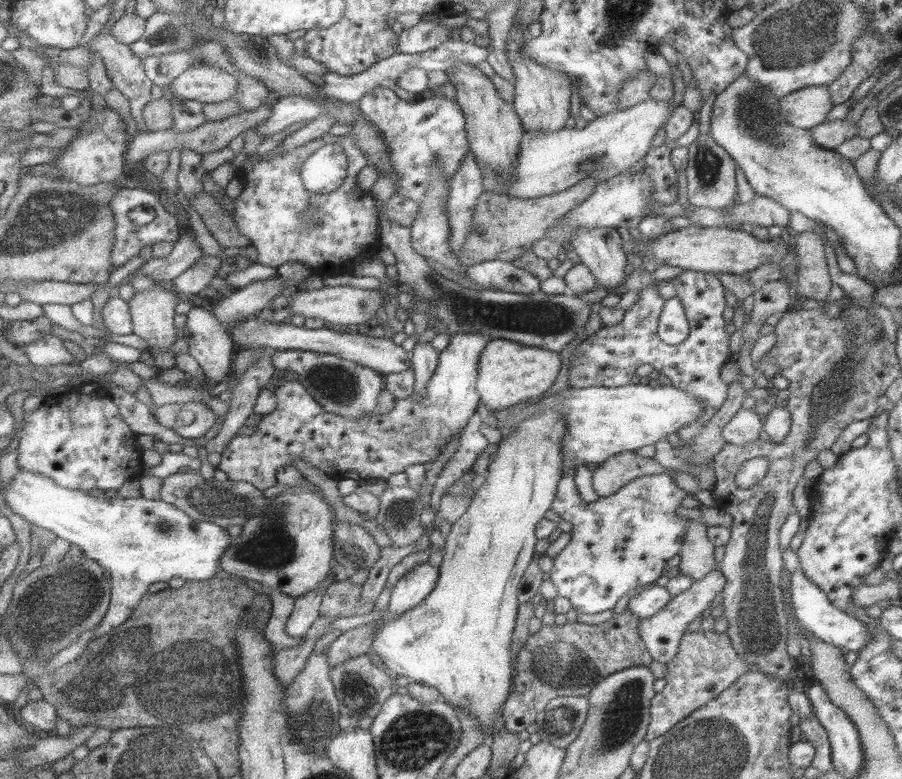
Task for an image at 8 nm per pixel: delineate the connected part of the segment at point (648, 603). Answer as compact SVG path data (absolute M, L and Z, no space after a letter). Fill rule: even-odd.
M656 584L648 585L646 590L642 590L640 594L631 593L626 599L626 607L638 615L638 617L650 618L656 612L662 611L666 604L672 600L672 593L665 586Z

